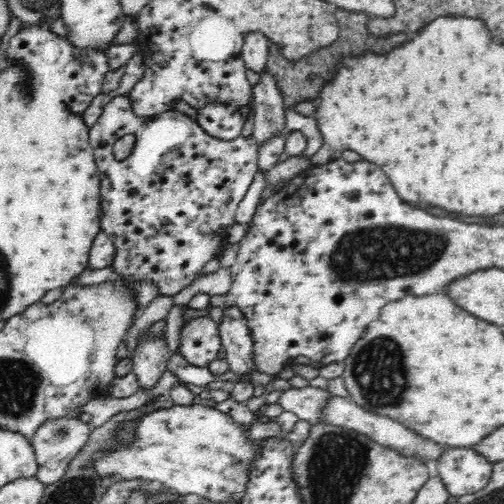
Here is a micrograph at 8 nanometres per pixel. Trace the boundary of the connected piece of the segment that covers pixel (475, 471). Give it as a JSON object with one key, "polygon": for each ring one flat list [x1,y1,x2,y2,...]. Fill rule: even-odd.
{"polygon":[[445,446,435,463,450,496,475,493,484,488,491,477,492,463,471,447]]}

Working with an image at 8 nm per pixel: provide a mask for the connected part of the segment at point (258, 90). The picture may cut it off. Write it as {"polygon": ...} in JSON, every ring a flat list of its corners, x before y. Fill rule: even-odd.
{"polygon":[[268,71,260,73,259,82,253,86,254,124,252,137,260,146,266,139,280,133,285,126,285,106,276,77]]}

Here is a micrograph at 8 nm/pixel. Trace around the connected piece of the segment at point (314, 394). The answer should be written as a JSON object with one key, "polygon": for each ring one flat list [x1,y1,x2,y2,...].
{"polygon":[[310,385,303,388,291,387,282,391,278,403,284,411,298,415,303,421,311,425,322,423,322,408,326,406,332,394,326,389,314,388]]}

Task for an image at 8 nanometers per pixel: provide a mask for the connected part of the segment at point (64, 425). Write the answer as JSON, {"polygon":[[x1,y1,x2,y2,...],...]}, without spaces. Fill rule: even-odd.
{"polygon":[[78,416,74,418,58,418,58,420,50,418,50,420,44,421,33,434,32,440,30,440,32,447,34,447,36,461,38,461,38,472,36,472,35,477,45,485,58,482,64,476,72,459,91,439,90,432,92,432,93,428,92,424,82,422]]}

